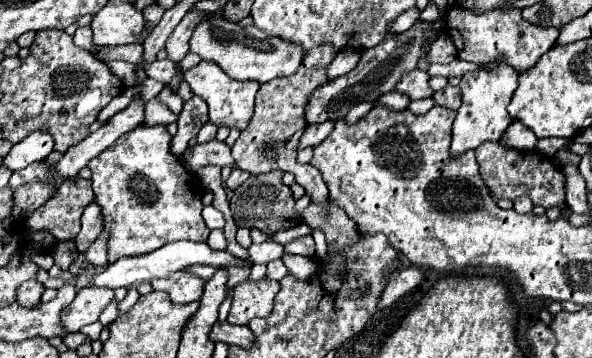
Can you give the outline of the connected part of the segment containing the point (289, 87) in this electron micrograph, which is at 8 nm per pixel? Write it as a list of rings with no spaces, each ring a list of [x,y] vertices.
[[[330,46],[312,48],[310,54],[302,60],[300,70],[296,74],[262,84],[256,94],[254,116],[250,118],[248,126],[240,130],[240,138],[232,146],[232,156],[240,170],[246,170],[250,174],[264,174],[270,170],[292,172],[296,176],[296,182],[310,196],[312,204],[322,206],[326,210],[330,208],[328,186],[324,186],[320,172],[312,164],[298,164],[296,150],[298,150],[300,136],[308,126],[308,122],[304,122],[304,106],[308,106],[308,98],[312,96],[312,90],[318,90],[320,86],[324,86],[324,82],[328,82],[326,66],[334,60],[334,56],[336,54]]]

